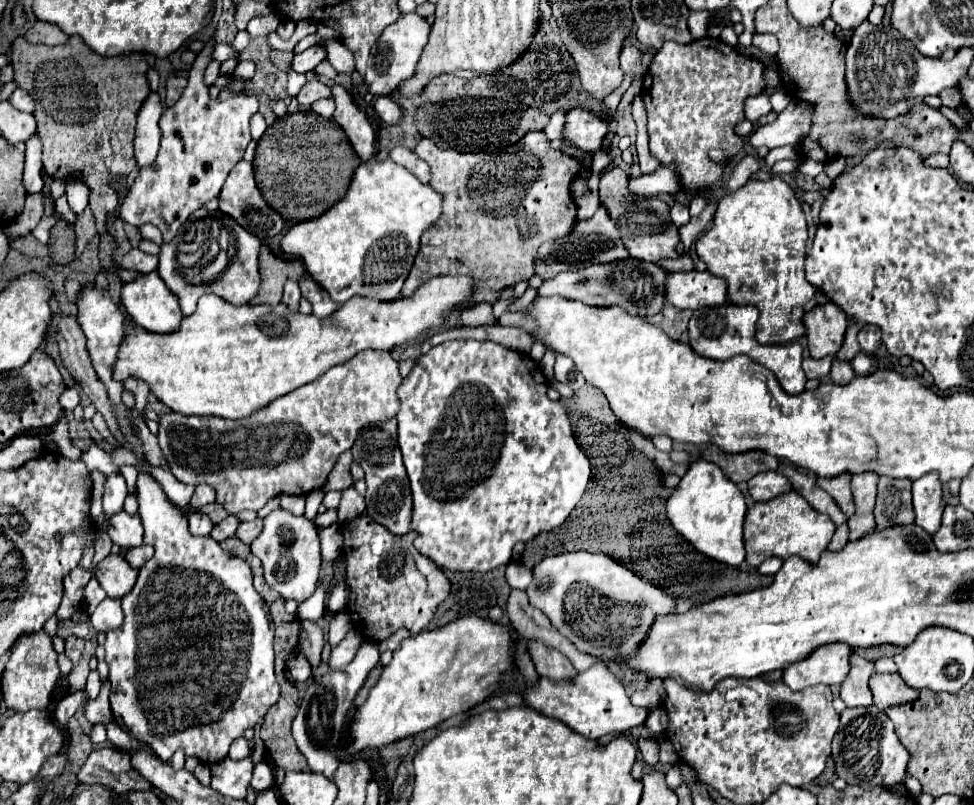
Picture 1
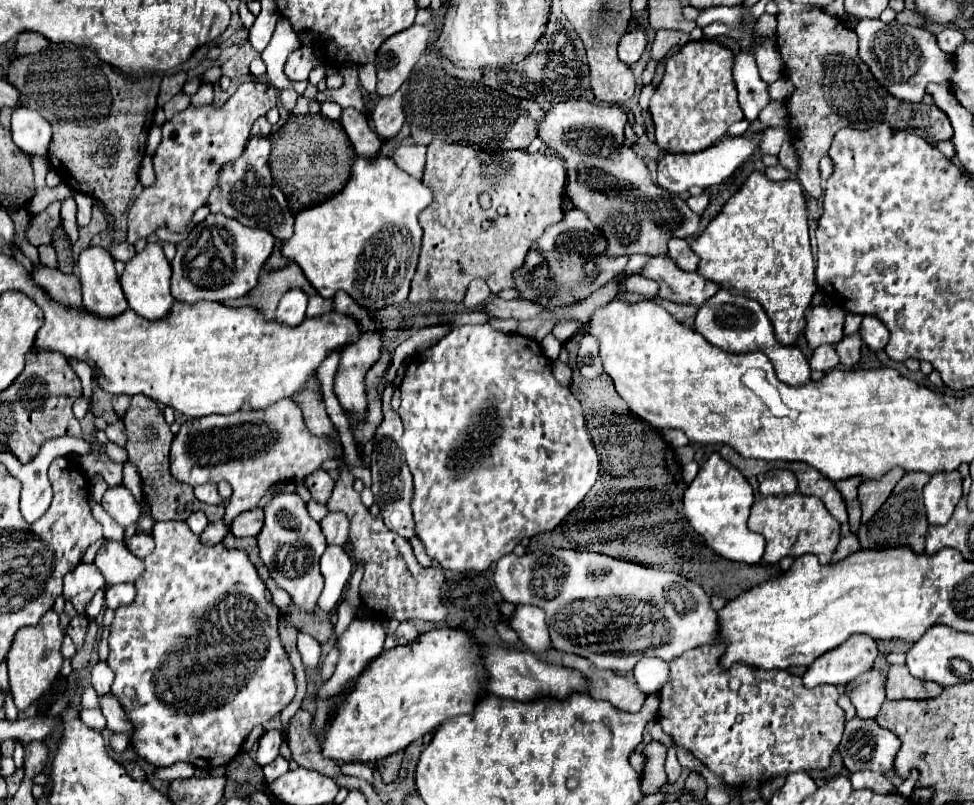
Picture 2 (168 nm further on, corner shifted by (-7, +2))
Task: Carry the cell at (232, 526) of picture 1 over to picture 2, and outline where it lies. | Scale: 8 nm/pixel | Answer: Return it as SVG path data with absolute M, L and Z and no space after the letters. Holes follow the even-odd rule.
M220 520L220 522L212 522L212 524L200 534L200 540L202 540L204 544L214 546L214 544L222 542L226 534L228 534L228 526L226 526L224 520Z

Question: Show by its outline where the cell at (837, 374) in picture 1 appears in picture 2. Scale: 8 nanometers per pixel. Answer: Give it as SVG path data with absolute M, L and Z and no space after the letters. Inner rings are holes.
M844 336L842 342L836 344L836 352L840 356L840 364L844 368L854 368L860 360L860 346L862 340L860 336Z

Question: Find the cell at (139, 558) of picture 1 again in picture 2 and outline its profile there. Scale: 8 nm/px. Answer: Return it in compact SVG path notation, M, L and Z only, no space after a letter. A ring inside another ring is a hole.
M134 534L130 540L126 540L126 546L128 550L138 556L138 558L146 558L152 550L154 550L154 542L152 542L152 536L150 534Z

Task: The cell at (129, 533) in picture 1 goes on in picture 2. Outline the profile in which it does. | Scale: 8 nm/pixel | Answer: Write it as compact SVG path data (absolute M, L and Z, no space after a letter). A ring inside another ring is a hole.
M126 486L108 488L102 498L102 508L126 530L132 524L138 524L140 520L140 504L134 500L130 490Z

